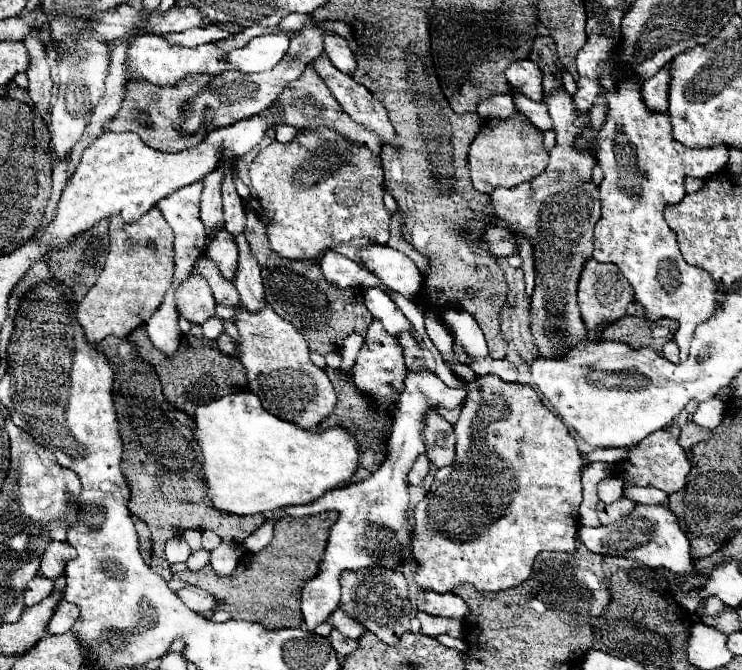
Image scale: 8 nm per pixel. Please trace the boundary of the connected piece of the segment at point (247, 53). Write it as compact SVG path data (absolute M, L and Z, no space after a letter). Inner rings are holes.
M286 35L254 37L248 45L226 53L226 61L244 73L268 71L284 57L284 53L288 51L288 43L290 39Z

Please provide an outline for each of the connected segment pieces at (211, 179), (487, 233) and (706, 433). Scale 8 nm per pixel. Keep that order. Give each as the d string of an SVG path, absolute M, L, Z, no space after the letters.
M220 165L220 169L214 169L202 181L204 189L202 189L202 197L200 197L200 219L206 227L206 233L212 233L224 225L222 195L220 195L224 171L226 171L226 165Z
M484 225L482 237L492 255L496 255L496 257L514 255L514 237L508 229L502 229L496 225Z
M688 421L688 423L682 427L679 443L686 451L689 451L692 446L700 443L700 441L704 441L706 437L712 437L712 429L706 429L706 427L696 425L694 421Z

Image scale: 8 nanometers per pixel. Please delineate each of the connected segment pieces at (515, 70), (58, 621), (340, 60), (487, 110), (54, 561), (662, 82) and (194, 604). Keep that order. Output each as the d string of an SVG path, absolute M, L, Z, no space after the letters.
M530 59L524 61L514 61L506 69L506 79L512 85L514 91L524 93L532 101L542 101L544 99L544 89L542 89L542 73L536 63Z
M62 599L56 605L56 609L54 609L52 617L50 617L46 633L50 633L50 635L62 635L62 633L66 633L72 627L72 623L76 621L76 617L78 617L78 607Z
M324 33L324 53L332 61L334 67L338 67L342 73L354 73L356 71L356 61L354 53L348 47L348 41L342 39L336 33Z
M504 93L504 95L488 97L488 101L480 101L478 115L482 119L502 119L502 121L512 117L512 115L516 115L516 107L512 103L512 95Z
M50 541L42 555L40 573L48 579L58 579L64 573L64 565L76 555L76 551L66 541Z
M664 65L654 77L644 81L642 95L644 95L648 109L652 111L668 109L668 65Z
M186 585L186 587L178 589L176 595L180 597L180 601L186 607L190 607L196 613L210 613L214 609L214 605L216 605L216 599L210 593L206 593L204 589L198 589L198 587Z

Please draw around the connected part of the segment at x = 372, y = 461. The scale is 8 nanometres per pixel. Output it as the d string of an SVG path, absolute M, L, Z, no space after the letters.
M328 366L324 370L332 381L334 389L336 389L338 403L336 403L332 415L328 419L324 419L318 427L326 429L326 427L332 427L332 425L342 425L350 433L354 433L358 437L358 445L360 445L360 467L374 473L380 467L380 463L386 459L386 441L388 441L388 435L390 435L390 429L392 429L392 415L388 411L376 411L374 401L368 395L360 393L352 385L352 375L350 373L341 373L339 370Z

